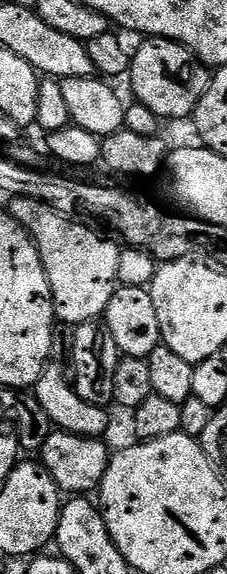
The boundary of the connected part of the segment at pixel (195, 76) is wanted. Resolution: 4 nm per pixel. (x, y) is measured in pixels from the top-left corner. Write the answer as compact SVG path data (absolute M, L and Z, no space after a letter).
M148 37L132 55L130 80L135 102L146 105L162 121L195 116L198 101L208 88L209 68L190 48L175 43L173 39Z

